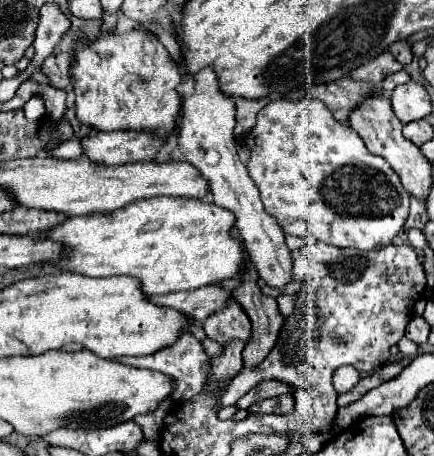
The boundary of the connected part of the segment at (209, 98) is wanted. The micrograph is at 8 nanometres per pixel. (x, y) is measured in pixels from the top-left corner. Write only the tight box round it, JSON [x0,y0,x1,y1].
[172,67,290,287]

